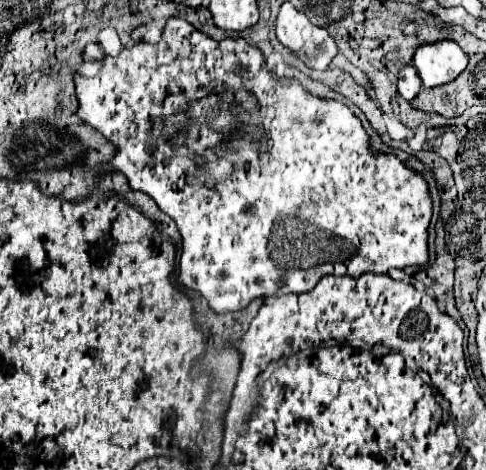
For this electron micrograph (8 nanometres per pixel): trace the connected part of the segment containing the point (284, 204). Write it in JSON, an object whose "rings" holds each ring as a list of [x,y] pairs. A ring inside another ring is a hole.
{"rings":[[[170,17],[166,21],[166,27],[164,27],[162,37],[160,37],[158,43],[152,45],[152,43],[140,41],[140,43],[132,45],[132,49],[122,49],[118,57],[104,55],[102,57],[102,67],[96,73],[96,79],[92,83],[92,91],[82,89],[82,93],[76,93],[76,99],[78,99],[76,115],[84,123],[94,127],[98,133],[102,133],[116,147],[114,157],[110,161],[106,161],[106,163],[100,163],[98,171],[100,173],[120,171],[128,179],[132,189],[150,195],[156,201],[156,205],[176,221],[178,231],[182,235],[182,255],[180,255],[178,283],[184,285],[186,289],[192,289],[192,291],[200,293],[208,301],[210,309],[216,311],[216,313],[240,311],[242,307],[246,307],[256,297],[268,299],[268,297],[278,297],[278,295],[286,295],[286,293],[306,293],[306,291],[314,289],[314,285],[324,275],[354,275],[354,277],[358,277],[358,275],[362,275],[366,271],[388,273],[390,269],[428,265],[428,233],[426,231],[428,231],[428,225],[430,225],[430,219],[432,219],[432,195],[430,195],[426,177],[422,173],[418,173],[418,171],[406,169],[406,165],[394,153],[374,153],[370,137],[366,135],[360,119],[344,103],[340,103],[336,99],[314,97],[296,79],[288,80],[286,87],[282,85],[282,79],[274,77],[274,73],[268,71],[268,67],[264,63],[264,55],[260,49],[248,45],[248,41],[244,41],[242,37],[238,37],[238,39],[226,37],[222,41],[214,41],[212,37],[198,31],[188,21],[184,21],[180,17]],[[162,104],[163,106],[175,106],[178,111],[182,111],[182,115],[186,119],[186,121],[180,123],[180,129],[182,129],[180,133],[184,135],[182,147],[186,147],[194,157],[200,159],[200,163],[196,165],[198,169],[194,172],[194,178],[190,178],[188,181],[187,177],[189,175],[187,173],[178,178],[178,160],[175,160],[173,143],[170,142],[176,139],[174,127],[162,125],[160,127],[162,134],[157,137],[157,149],[154,155],[152,156],[146,152],[149,131],[154,128],[159,117],[161,118]],[[218,151],[222,151],[222,153],[226,151],[224,155],[228,155],[228,161],[236,161],[236,163],[234,163],[234,171],[230,173],[232,177],[228,175],[228,179],[224,183],[210,185],[206,181],[204,173],[200,173],[199,169],[206,167],[206,165],[216,165],[218,161],[222,161],[224,157]],[[244,152],[248,152],[248,161],[244,161],[244,157],[240,157],[240,153]]]}

